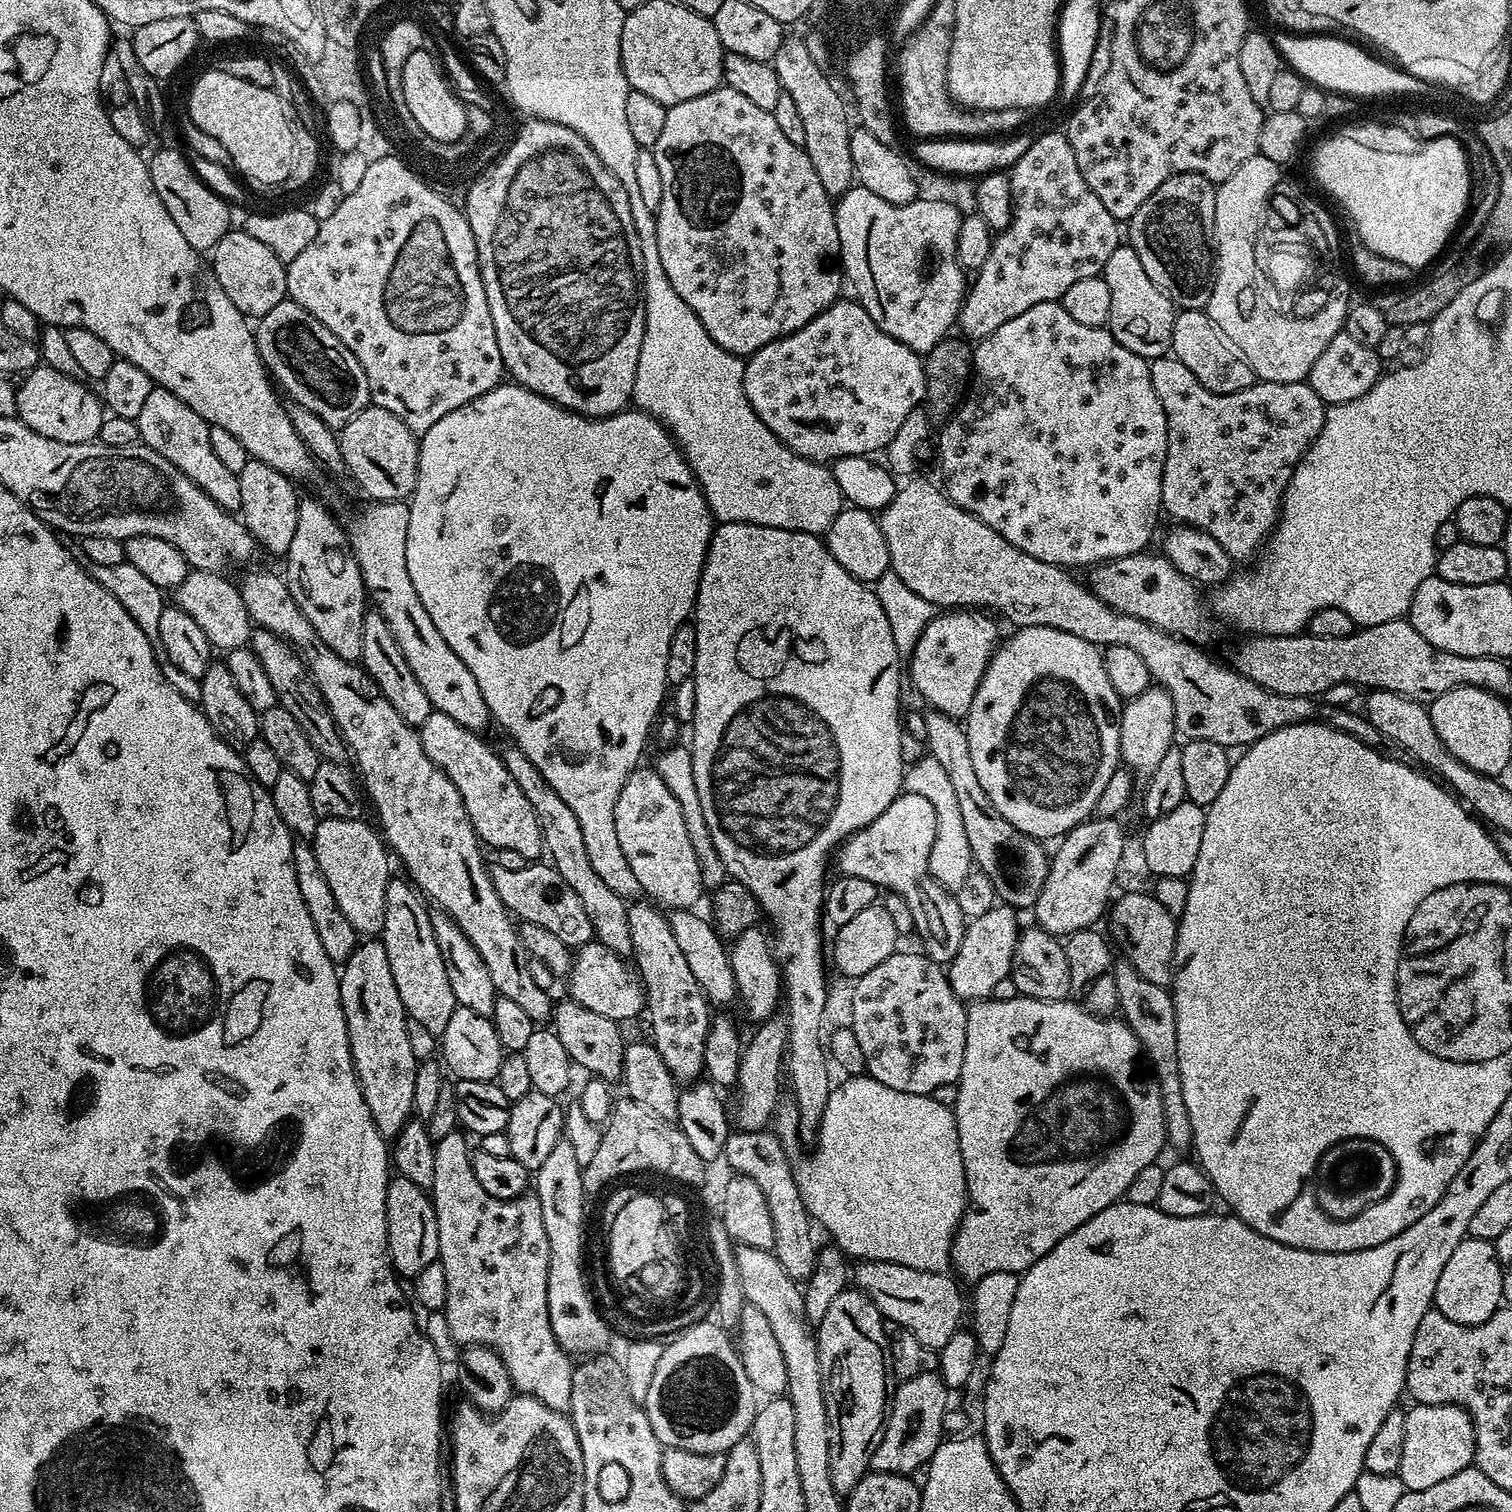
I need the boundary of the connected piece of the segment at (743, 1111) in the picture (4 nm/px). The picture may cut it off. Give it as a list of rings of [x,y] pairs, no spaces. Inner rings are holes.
[[[772,1017],[757,1028],[759,1029],[741,1052],[738,1080],[734,1085],[736,1100],[730,1106],[733,1125],[744,1132],[763,1131],[771,1123],[778,1108],[779,1074],[782,1074],[787,1051],[788,1025],[783,1017]]]

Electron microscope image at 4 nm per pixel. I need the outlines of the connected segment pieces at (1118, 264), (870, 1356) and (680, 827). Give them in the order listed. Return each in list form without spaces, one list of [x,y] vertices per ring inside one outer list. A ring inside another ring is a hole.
[[[1130,246],[1116,248],[1114,254],[1110,254],[1102,275],[1106,286],[1110,286],[1110,318],[1106,327],[1112,337],[1118,342],[1122,342],[1122,346],[1126,346],[1126,350],[1134,350],[1134,354],[1144,357],[1149,362],[1157,360],[1159,356],[1169,355],[1172,350],[1172,335],[1177,309],[1174,307],[1172,299],[1161,288],[1154,286],[1154,282],[1150,282],[1150,274],[1146,274],[1134,249]]]
[[[845,1290],[834,1298],[826,1318],[814,1328],[824,1372],[826,1414],[830,1418],[830,1482],[834,1482],[834,1490],[842,1498],[868,1475],[888,1418],[894,1377],[884,1322],[878,1306],[864,1292]]]
[[[638,766],[626,780],[615,807],[615,829],[622,852],[641,891],[670,910],[696,906],[704,887],[698,858],[686,834],[682,808],[655,769]]]

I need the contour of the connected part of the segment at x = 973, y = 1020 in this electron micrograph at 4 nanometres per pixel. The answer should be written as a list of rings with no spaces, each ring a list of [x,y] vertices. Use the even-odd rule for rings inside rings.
[[[1017,995],[1013,1000],[978,1000],[967,1005],[968,1017],[966,1018],[966,1050],[962,1058],[962,1074],[958,1081],[956,1092],[956,1104],[954,1103],[954,1111],[956,1113],[956,1129],[958,1130],[958,1146],[962,1150],[962,1166],[966,1174],[966,1186],[968,1187],[968,1207],[964,1209],[964,1219],[960,1221],[960,1228],[956,1231],[956,1235],[952,1237],[952,1263],[951,1267],[956,1268],[955,1275],[961,1281],[969,1280],[975,1282],[983,1278],[986,1274],[993,1274],[995,1271],[1008,1271],[1017,1274],[1027,1272],[1030,1266],[1034,1266],[1034,1262],[1038,1262],[1050,1250],[1054,1250],[1054,1246],[1058,1242],[1062,1242],[1062,1238],[1066,1238],[1066,1234],[1070,1234],[1074,1230],[1078,1230],[1078,1226],[1082,1226],[1082,1222],[1086,1222],[1090,1218],[1094,1218],[1094,1214],[1098,1214],[1102,1210],[1106,1210],[1106,1206],[1117,1203],[1127,1193],[1130,1182],[1134,1182],[1136,1177],[1142,1170],[1146,1170],[1146,1166],[1157,1163],[1161,1159],[1160,1151],[1166,1148],[1166,1137],[1164,1135],[1164,1115],[1162,1114],[1162,1098],[1160,1097],[1160,1087],[1156,1085],[1155,1079],[1150,1075],[1149,1069],[1146,1067],[1145,1061],[1142,1059],[1142,1049],[1138,1038],[1133,1034],[1128,1025],[1120,1018],[1101,1018],[1090,1014],[1082,1006],[1078,1006],[1075,1000],[1069,998],[1066,1000],[1035,1000],[1029,996]]]

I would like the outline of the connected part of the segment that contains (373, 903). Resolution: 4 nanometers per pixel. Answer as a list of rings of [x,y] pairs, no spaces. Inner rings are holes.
[[[324,818],[316,827],[316,833],[312,835],[311,846],[314,850],[314,858],[318,858],[318,866],[322,866],[322,874],[326,874],[326,883],[330,885],[330,891],[338,901],[338,907],[350,926],[354,926],[357,934],[364,938],[376,938],[384,931],[384,907],[386,906],[386,886],[390,879],[388,873],[388,860],[390,852],[386,847],[381,833],[375,827],[367,824],[367,819],[347,820],[346,818]]]

